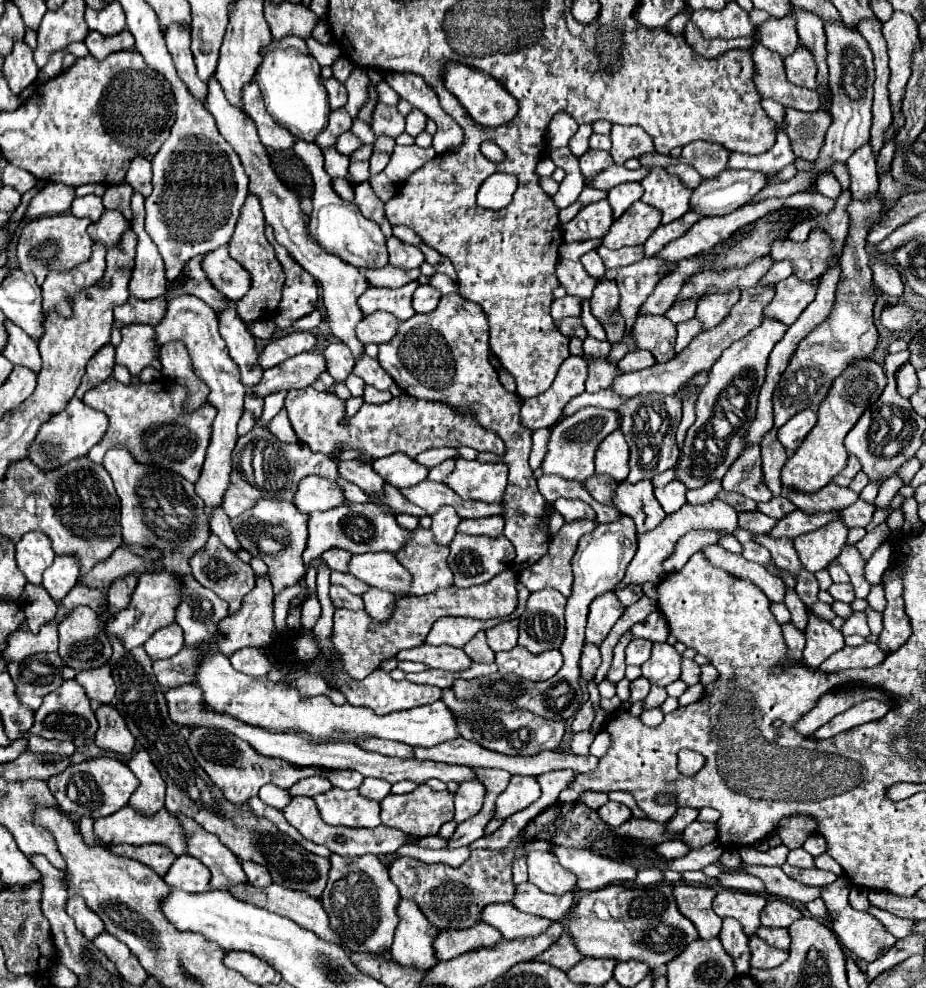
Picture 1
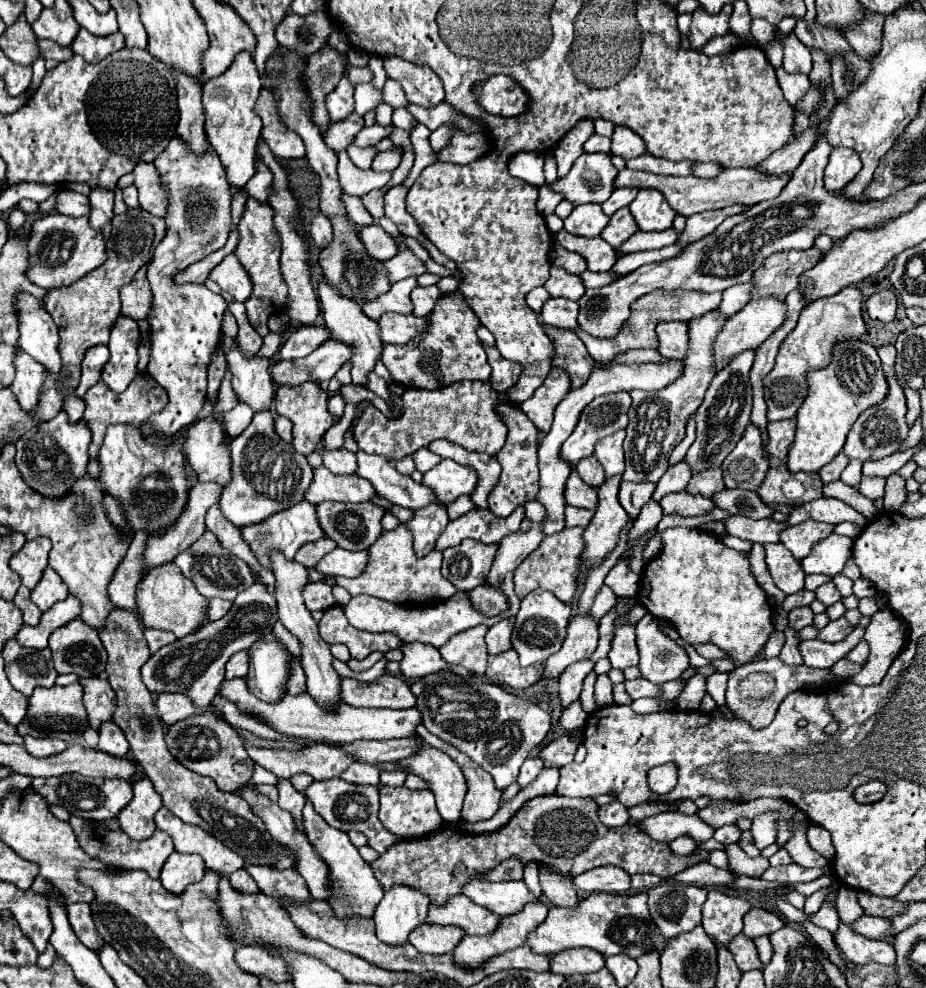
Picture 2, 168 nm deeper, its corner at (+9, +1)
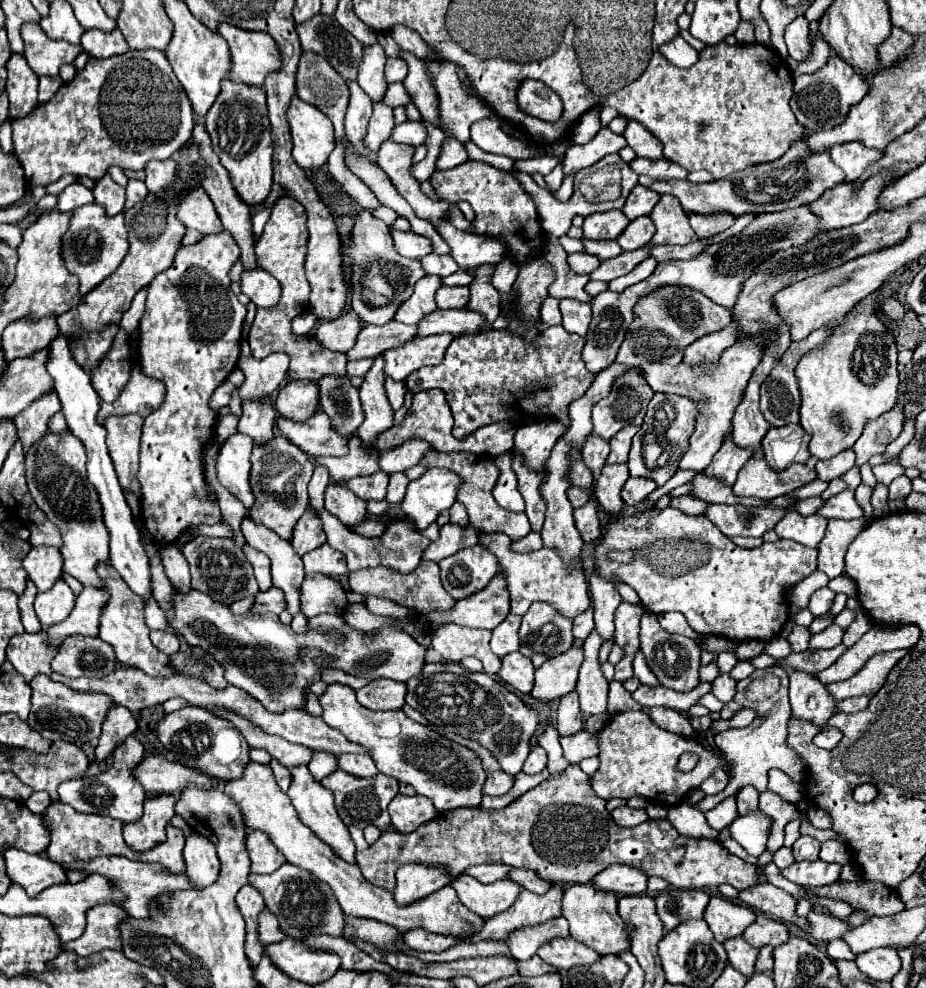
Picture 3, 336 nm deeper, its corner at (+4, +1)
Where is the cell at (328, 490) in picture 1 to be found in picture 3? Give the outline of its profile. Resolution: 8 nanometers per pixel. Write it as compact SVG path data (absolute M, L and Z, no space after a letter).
M376 472L370 476L360 476L344 482L356 496L364 500L384 500L386 498L386 486L388 486L388 474Z

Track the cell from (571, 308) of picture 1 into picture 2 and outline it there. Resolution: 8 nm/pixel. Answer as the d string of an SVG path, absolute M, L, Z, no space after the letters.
M549 298L541 308L541 320L555 328L575 328L577 326L579 304L565 298Z

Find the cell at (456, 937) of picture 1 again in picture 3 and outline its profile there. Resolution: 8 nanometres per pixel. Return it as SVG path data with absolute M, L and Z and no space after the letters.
M416 928L416 930L408 930L404 934L404 942L418 952L444 952L444 950L452 948L458 940L454 936L432 934L422 928Z

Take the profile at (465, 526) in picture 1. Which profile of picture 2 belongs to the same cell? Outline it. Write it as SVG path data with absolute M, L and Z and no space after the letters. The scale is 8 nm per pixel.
M519 506L511 516L499 518L489 510L475 508L469 514L459 516L457 520L449 522L445 532L437 538L437 550L445 550L449 546L461 544L463 538L473 538L485 544L501 542L503 536L517 532L523 520L523 506Z

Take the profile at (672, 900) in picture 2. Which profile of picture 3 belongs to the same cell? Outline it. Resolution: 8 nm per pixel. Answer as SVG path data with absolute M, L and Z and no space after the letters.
M670 888L656 896L656 910L664 922L664 930L674 930L678 924L702 918L710 896L704 890Z

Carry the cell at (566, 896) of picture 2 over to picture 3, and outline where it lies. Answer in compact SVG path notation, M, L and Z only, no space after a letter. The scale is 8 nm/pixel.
M572 884L566 888L562 898L562 916L570 922L570 936L594 948L598 954L622 954L630 950L624 922L618 916L618 900L612 892L598 890L592 884Z

